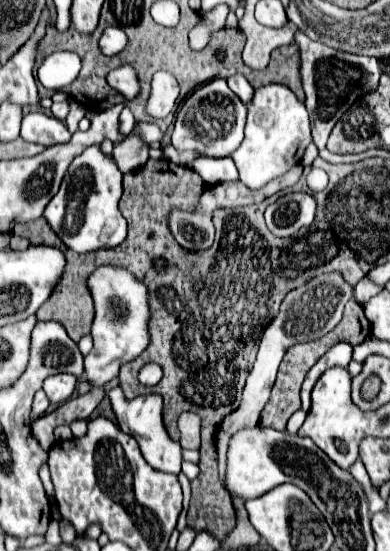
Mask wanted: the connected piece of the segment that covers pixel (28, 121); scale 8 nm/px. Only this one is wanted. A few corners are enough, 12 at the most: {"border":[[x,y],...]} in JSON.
{"border":[[26,112],[20,138],[50,148],[68,142],[66,124]]}

